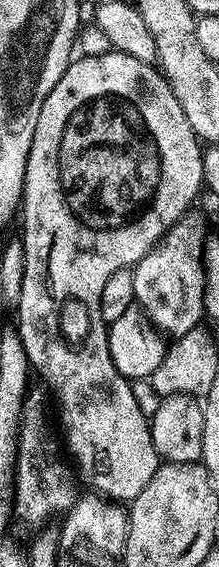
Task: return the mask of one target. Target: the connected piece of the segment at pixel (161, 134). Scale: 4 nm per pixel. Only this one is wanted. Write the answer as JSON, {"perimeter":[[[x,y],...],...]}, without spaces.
{"perimeter":[[[111,51],[95,57],[79,56],[71,60],[64,71],[60,83],[52,87],[48,99],[44,99],[44,107],[40,107],[40,119],[36,119],[36,131],[32,139],[32,147],[26,164],[26,178],[22,188],[22,204],[20,206],[20,221],[22,230],[20,236],[24,247],[24,277],[23,289],[16,302],[18,321],[16,328],[20,339],[23,340],[24,350],[27,352],[33,372],[42,376],[42,381],[54,392],[54,401],[58,404],[58,421],[62,424],[64,449],[70,452],[69,460],[76,470],[77,476],[87,481],[87,486],[99,491],[103,496],[120,503],[129,503],[144,491],[148,479],[158,470],[160,458],[156,447],[152,443],[150,422],[140,411],[136,403],[136,395],[132,395],[132,384],[120,371],[116,371],[116,363],[112,363],[110,354],[110,334],[107,322],[100,315],[100,295],[104,292],[104,283],[116,271],[129,269],[138,264],[148,251],[160,240],[164,234],[185,214],[203,192],[202,184],[202,154],[203,146],[197,135],[192,131],[188,119],[184,119],[184,111],[176,99],[176,95],[169,82],[154,65],[144,63],[140,59],[132,59],[132,55],[124,55]]]}

